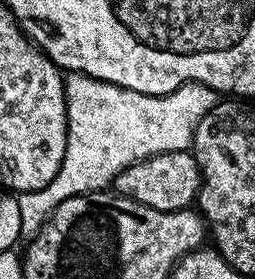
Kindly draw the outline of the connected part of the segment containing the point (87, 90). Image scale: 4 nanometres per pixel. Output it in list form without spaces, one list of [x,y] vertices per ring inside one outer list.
[[[70,72],[64,78],[66,84],[66,115],[68,116],[68,140],[64,160],[60,164],[60,172],[43,190],[28,190],[17,195],[20,204],[21,237],[29,240],[38,233],[39,228],[50,218],[50,213],[64,200],[77,194],[102,192],[113,183],[124,168],[136,164],[140,160],[150,158],[154,154],[190,150],[196,124],[204,120],[204,116],[220,101],[219,95],[211,86],[199,82],[185,82],[167,94],[141,94],[132,92],[123,86],[101,82],[81,72]]]

